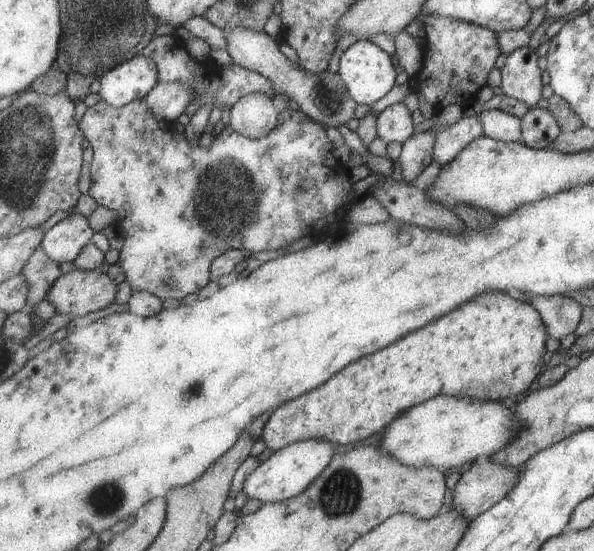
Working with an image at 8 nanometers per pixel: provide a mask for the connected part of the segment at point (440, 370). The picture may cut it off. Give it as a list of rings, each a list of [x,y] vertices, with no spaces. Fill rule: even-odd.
[[[504,292],[478,294],[460,308],[454,308],[428,326],[410,332],[384,350],[378,350],[372,356],[348,364],[344,372],[338,372],[332,380],[328,380],[328,384],[322,384],[320,388],[282,404],[270,416],[262,438],[274,452],[289,444],[310,439],[330,441],[334,446],[352,444],[382,432],[388,424],[396,420],[400,412],[438,394],[470,396],[481,401],[512,402],[516,396],[524,394],[534,378],[546,368],[544,354],[547,338],[540,313],[530,304],[510,298]]]

